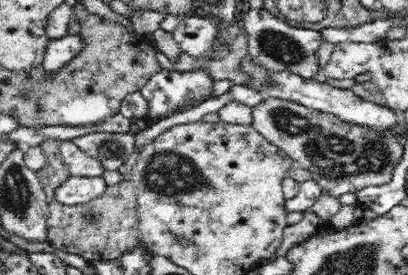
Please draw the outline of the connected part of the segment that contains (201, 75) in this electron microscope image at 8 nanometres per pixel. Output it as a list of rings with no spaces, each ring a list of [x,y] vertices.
[[[162,68],[141,89],[148,101],[146,119],[161,119],[170,113],[182,113],[188,103],[202,103],[210,95],[212,85],[214,80],[204,68],[185,72]]]

